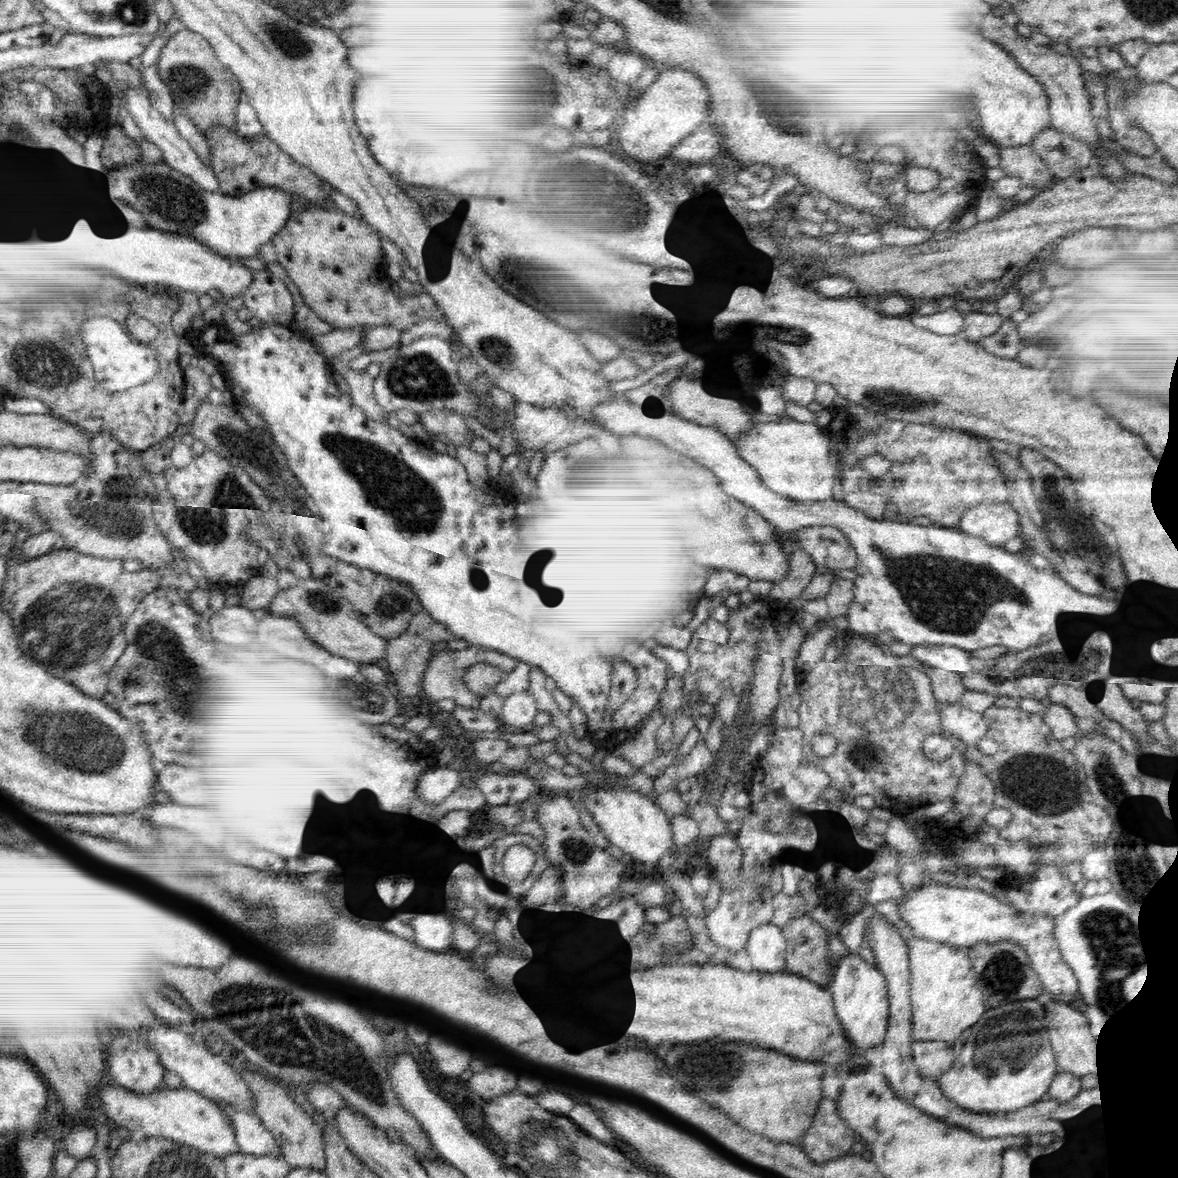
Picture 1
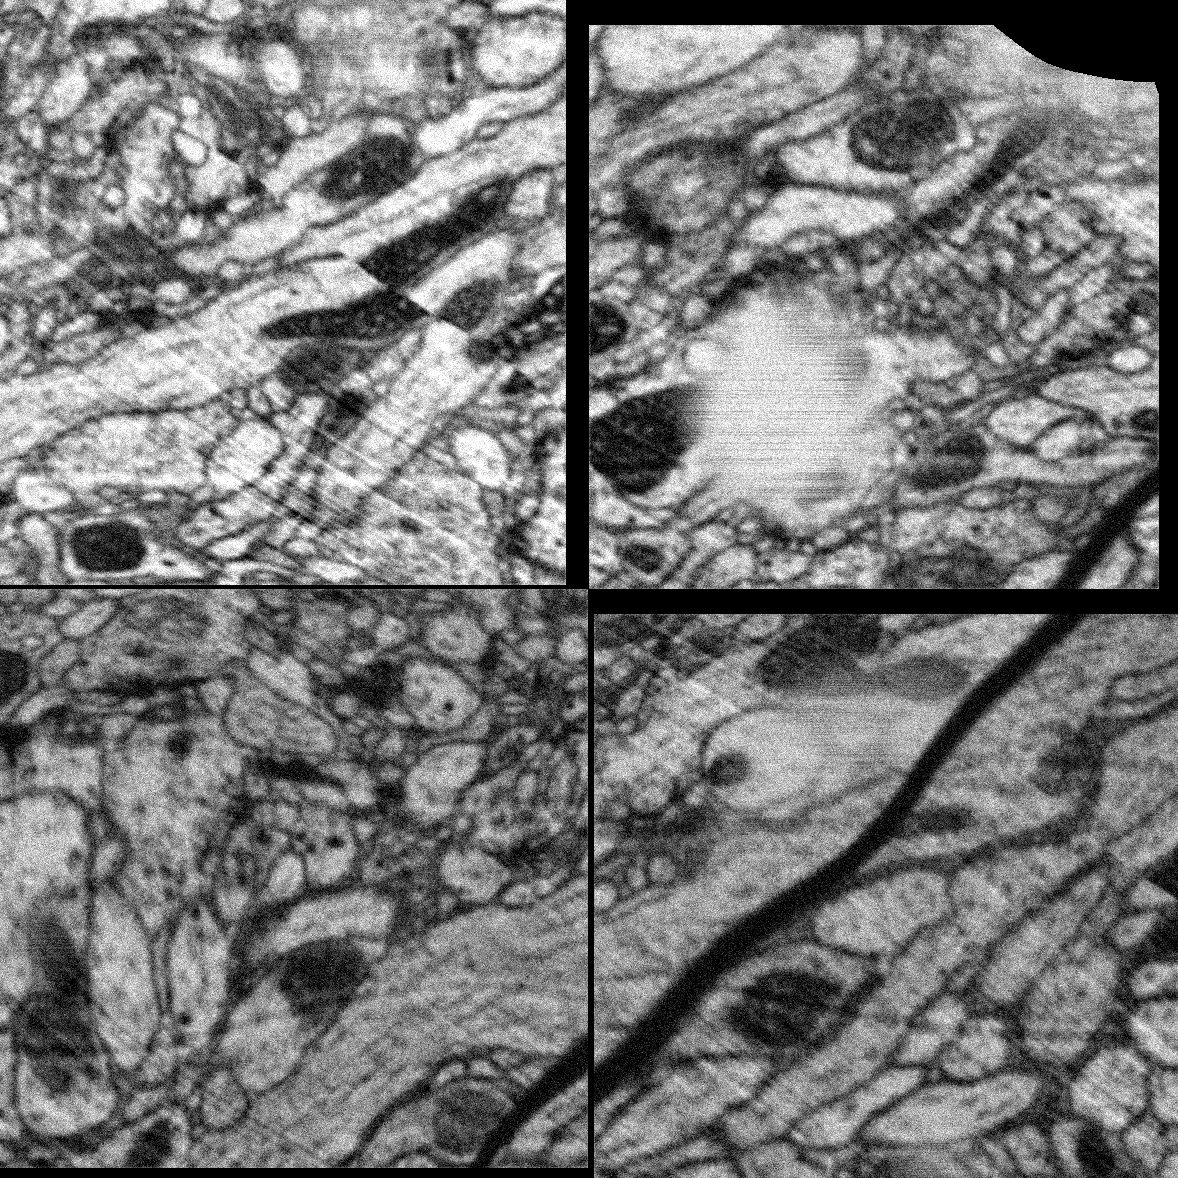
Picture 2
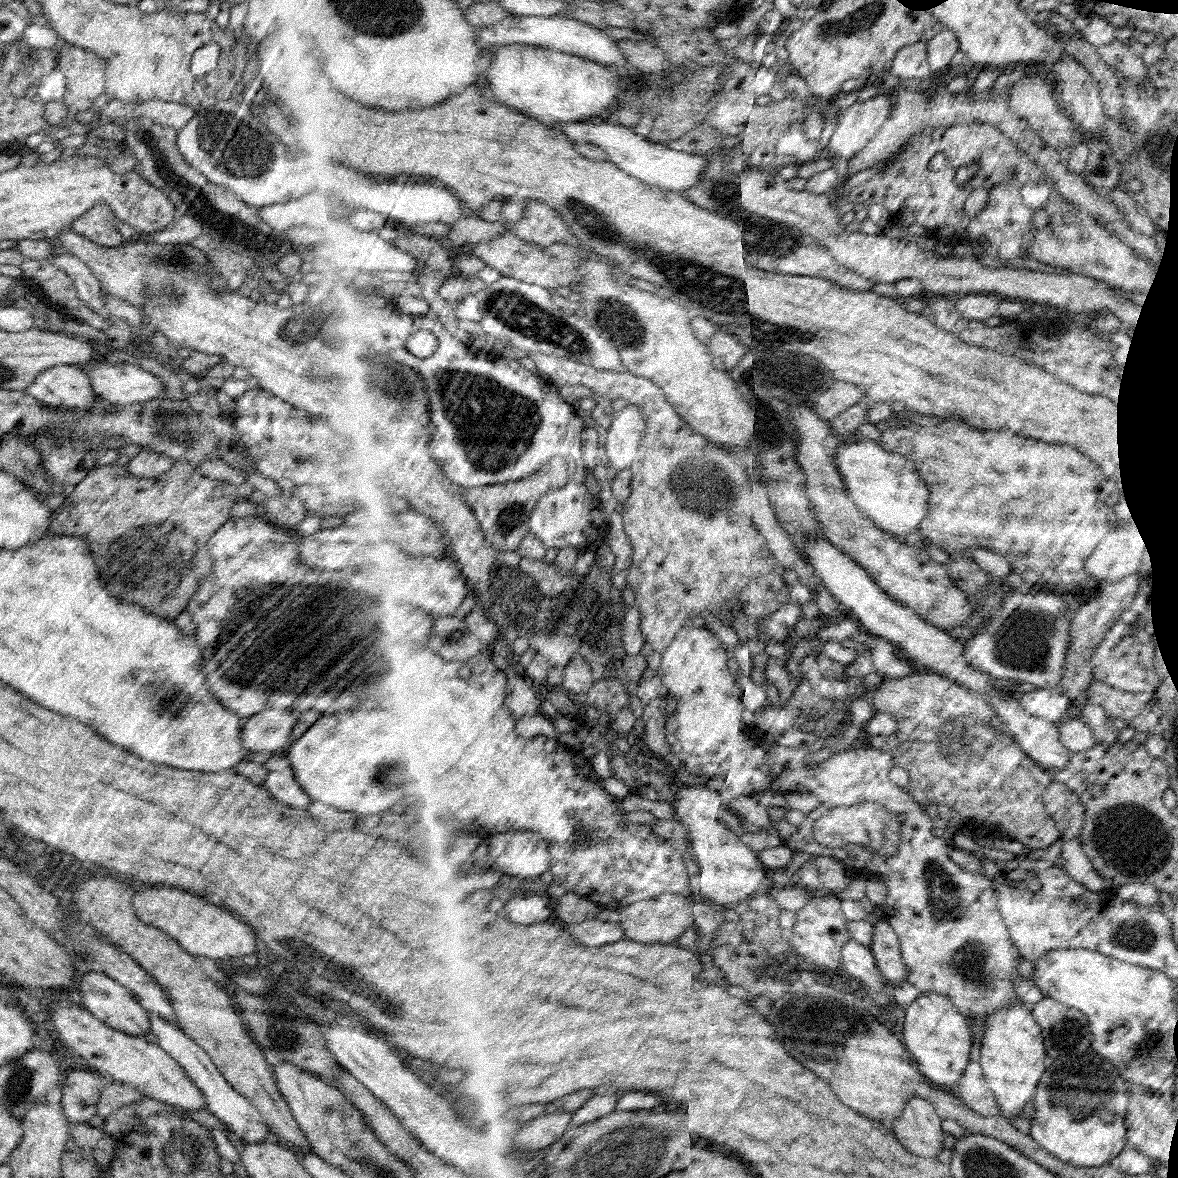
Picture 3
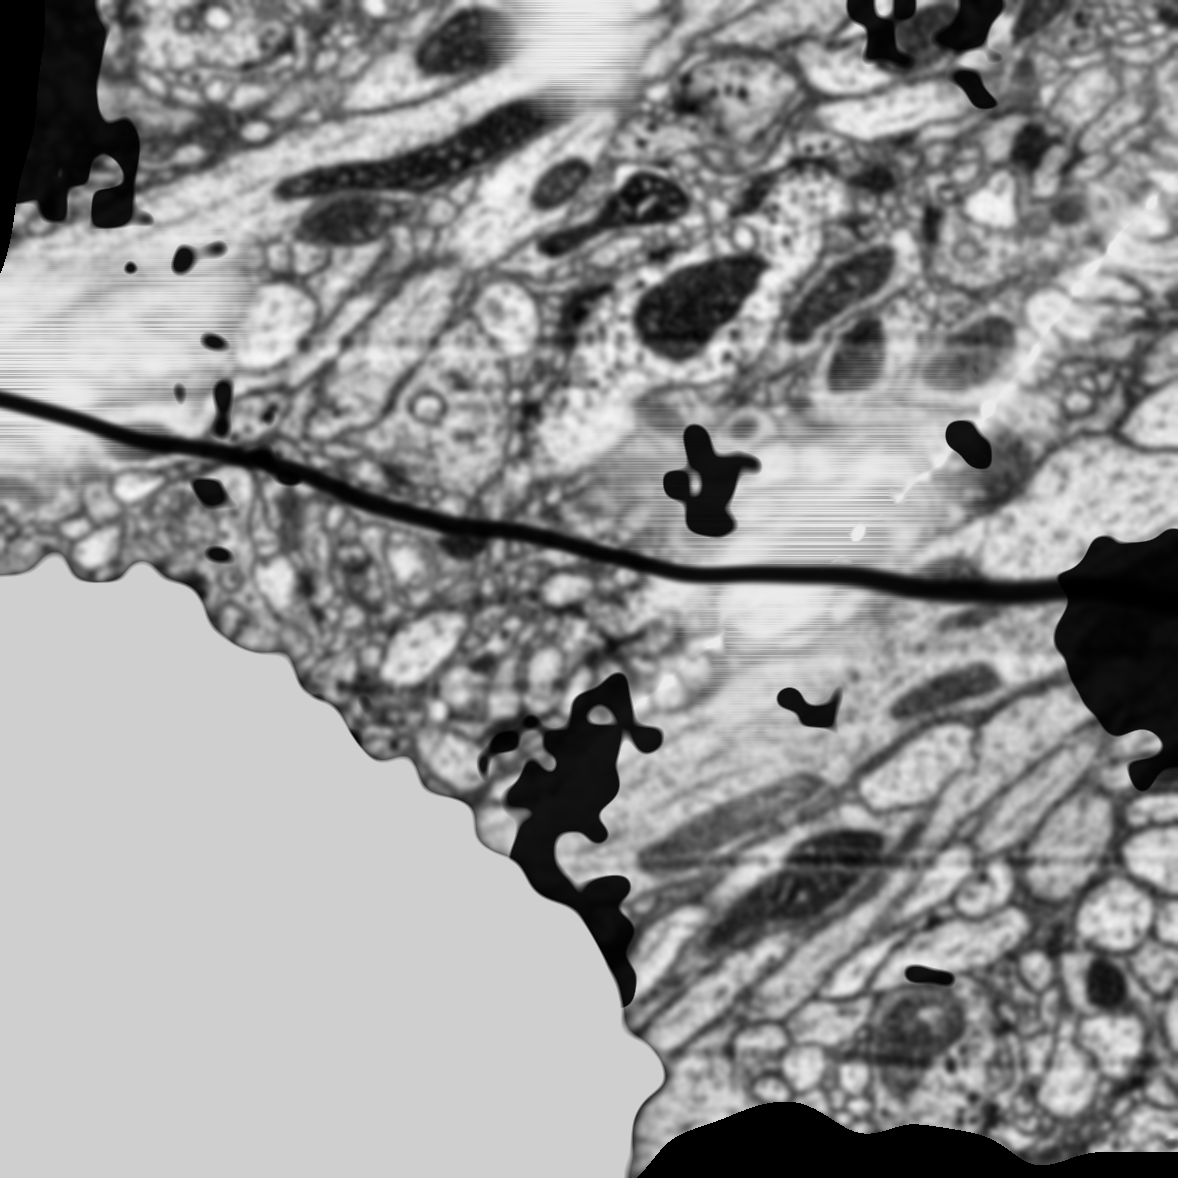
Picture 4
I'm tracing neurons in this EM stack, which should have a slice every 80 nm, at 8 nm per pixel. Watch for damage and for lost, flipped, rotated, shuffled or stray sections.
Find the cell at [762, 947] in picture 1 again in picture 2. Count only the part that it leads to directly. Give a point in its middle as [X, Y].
[288, 881]

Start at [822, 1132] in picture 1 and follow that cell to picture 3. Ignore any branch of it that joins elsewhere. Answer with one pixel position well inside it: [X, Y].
[920, 1129]

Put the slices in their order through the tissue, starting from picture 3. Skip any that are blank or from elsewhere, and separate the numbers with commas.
3, 2, 4, 1

